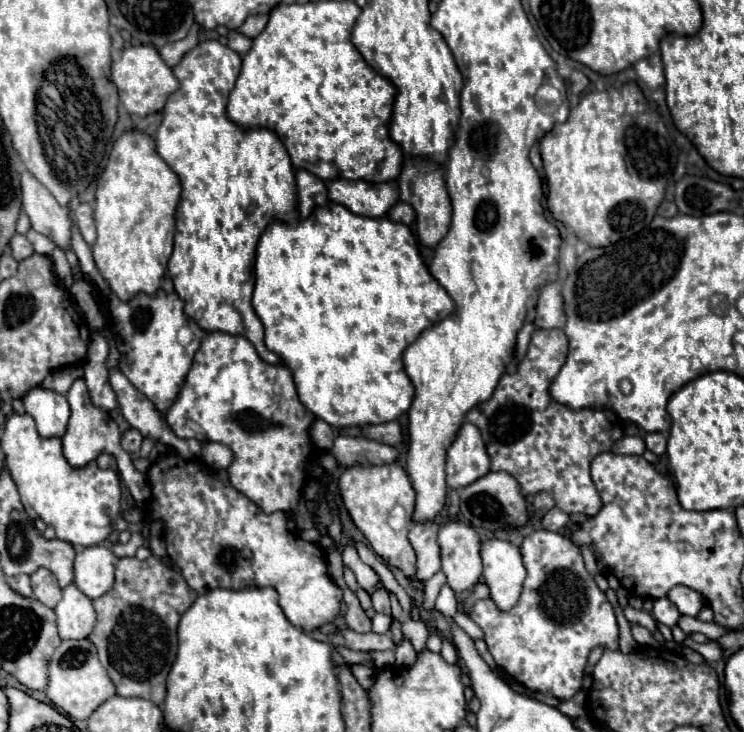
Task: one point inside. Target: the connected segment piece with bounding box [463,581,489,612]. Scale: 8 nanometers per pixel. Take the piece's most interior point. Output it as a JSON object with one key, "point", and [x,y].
{"point":[481,591]}

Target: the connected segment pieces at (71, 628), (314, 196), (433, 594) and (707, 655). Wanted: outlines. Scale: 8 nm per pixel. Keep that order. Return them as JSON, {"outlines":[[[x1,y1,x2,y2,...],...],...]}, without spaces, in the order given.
{"outlines":[[[73,584,63,588,63,598,53,610,57,616,57,628,61,640,69,640,69,638,81,640,91,634,91,628,95,626,93,604]],[[299,168,295,170,297,184,297,212,299,216,309,216,315,206,327,204,327,186,315,174]],[[437,572,431,580,427,580,427,584,423,588,423,600,419,602,419,606,423,606,427,612,431,612,435,608,435,598,437,598,437,594,445,582,447,580,445,580,443,572]],[[687,638,687,640,683,642,683,646,689,646,689,648,697,650,707,662,723,660,723,648,721,648,719,642,715,642,715,640,707,640,705,644,697,644,697,642,693,642,691,638]]]}

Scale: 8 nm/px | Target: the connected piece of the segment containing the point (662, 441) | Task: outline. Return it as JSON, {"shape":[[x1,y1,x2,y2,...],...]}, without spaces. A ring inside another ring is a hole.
{"shape":[[649,432,649,434,645,434,645,436,643,436,643,440,645,440,645,448,647,448,647,450,651,450,653,454,657,454,657,456,665,454,667,438,665,438,663,434,659,434,659,432]]}

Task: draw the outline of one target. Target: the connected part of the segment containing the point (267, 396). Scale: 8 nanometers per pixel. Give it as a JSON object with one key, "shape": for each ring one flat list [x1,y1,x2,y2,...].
{"shape":[[211,332,205,336,179,398,167,412,165,420,177,438,197,438,201,442,219,442,229,446,235,454,235,460,229,466,231,484,259,504,263,512,289,512,297,508,301,486,307,478,309,456,313,452,309,426,315,416,299,402,289,368,283,364,273,366,263,362,245,336,231,336,223,332]]}

